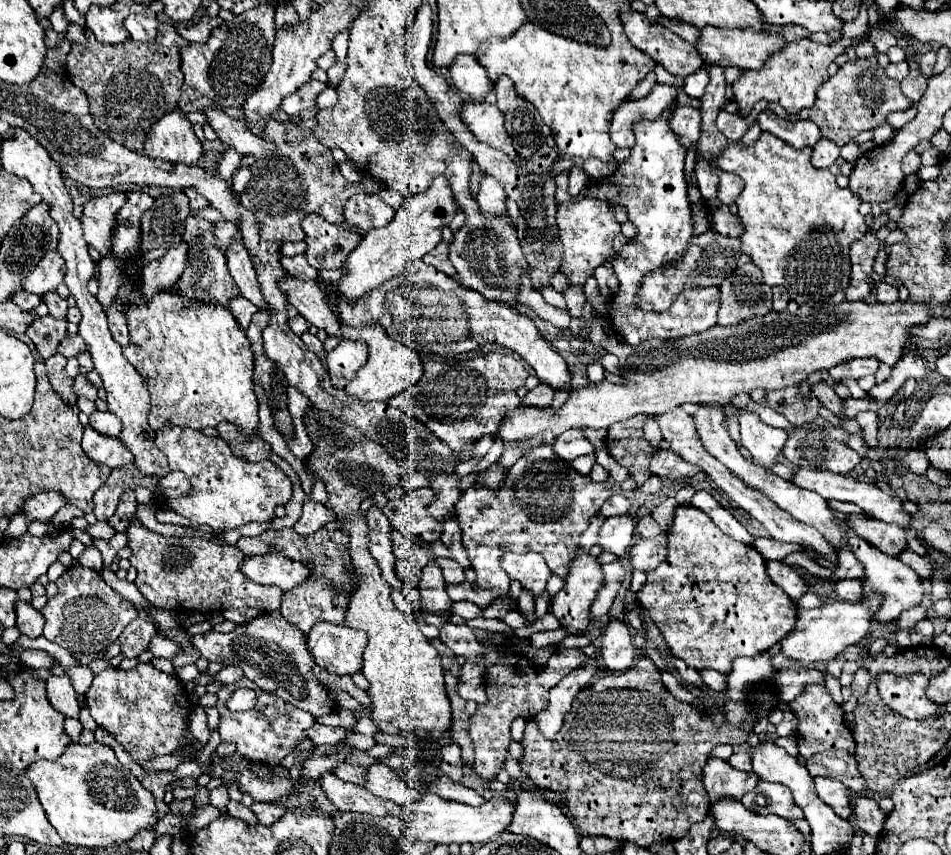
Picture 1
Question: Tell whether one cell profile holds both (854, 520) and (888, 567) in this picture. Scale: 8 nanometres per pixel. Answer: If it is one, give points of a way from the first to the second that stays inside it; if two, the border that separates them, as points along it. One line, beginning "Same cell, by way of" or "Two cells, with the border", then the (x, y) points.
Two cells, with the border (850, 528), (853, 528), (863, 541), (880, 549), (881, 553), (886, 553), (889, 557), (899, 558)

